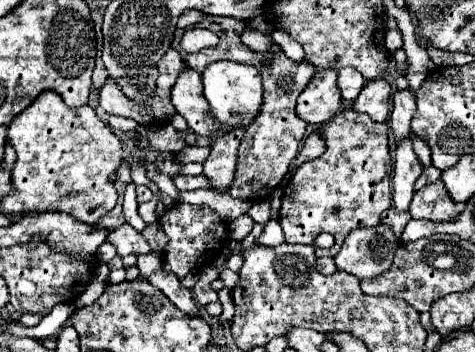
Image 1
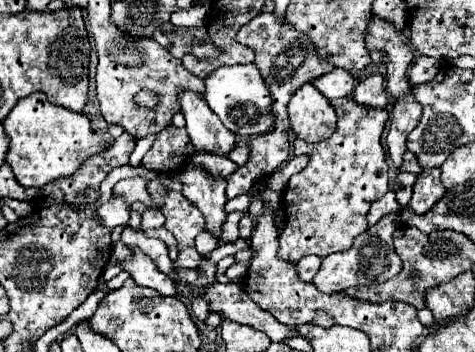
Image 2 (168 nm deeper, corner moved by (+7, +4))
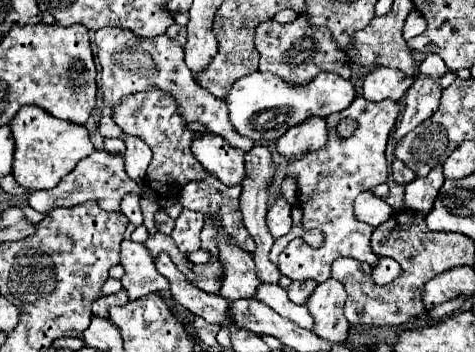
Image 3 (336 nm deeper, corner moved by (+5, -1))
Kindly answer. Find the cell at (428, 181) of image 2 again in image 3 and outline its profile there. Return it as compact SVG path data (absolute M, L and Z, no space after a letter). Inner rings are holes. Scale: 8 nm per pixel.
M437 164L425 178L415 178L413 182L405 184L403 202L405 208L417 210L417 212L429 212L439 188L443 186L443 168Z

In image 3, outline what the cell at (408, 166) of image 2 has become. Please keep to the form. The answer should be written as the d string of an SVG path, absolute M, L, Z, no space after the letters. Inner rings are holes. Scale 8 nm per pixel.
M393 160L393 164L391 164L391 178L395 180L395 184L405 184L405 182L415 180L417 174L413 170L409 170L407 166L403 166L403 162Z

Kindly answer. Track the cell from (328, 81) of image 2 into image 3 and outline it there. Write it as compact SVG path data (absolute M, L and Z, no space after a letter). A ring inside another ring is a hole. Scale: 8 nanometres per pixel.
M253 72L235 82L227 96L229 118L235 130L251 140L277 140L289 128L305 122L311 116L327 118L345 110L355 98L353 84L339 74L321 72L309 84L289 84L271 72Z

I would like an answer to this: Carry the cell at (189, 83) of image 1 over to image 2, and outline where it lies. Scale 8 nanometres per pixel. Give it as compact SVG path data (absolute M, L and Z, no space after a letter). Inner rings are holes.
M183 89L177 95L177 101L187 121L185 129L189 133L189 139L197 147L197 151L207 149L217 155L225 155L229 149L233 149L235 135L215 117L201 95Z

